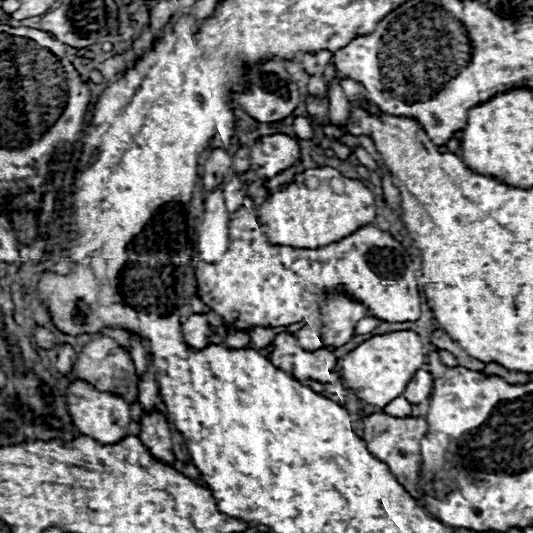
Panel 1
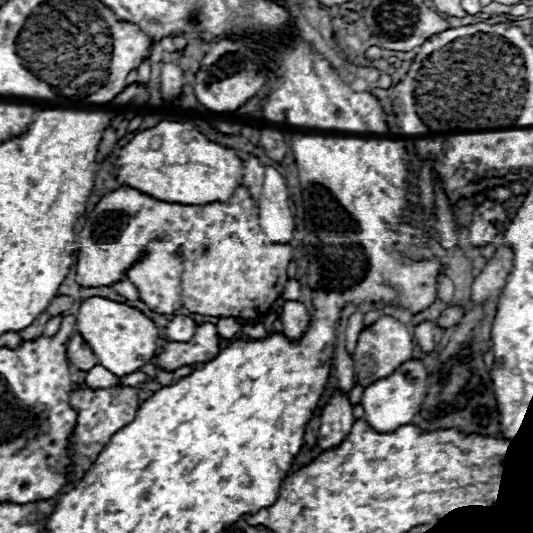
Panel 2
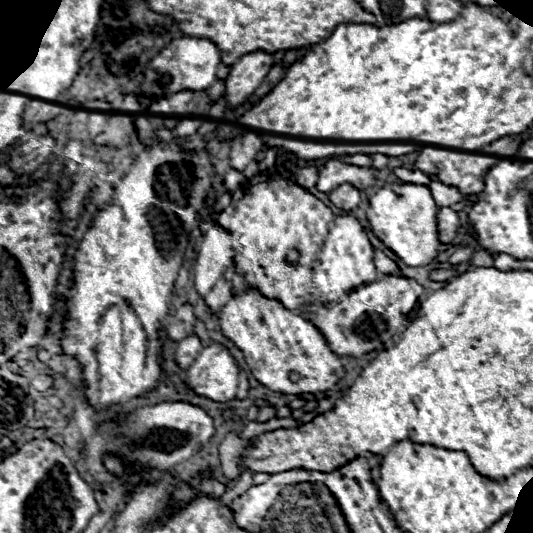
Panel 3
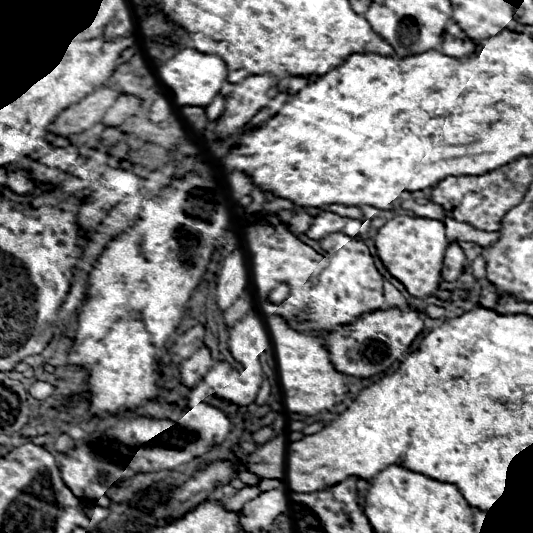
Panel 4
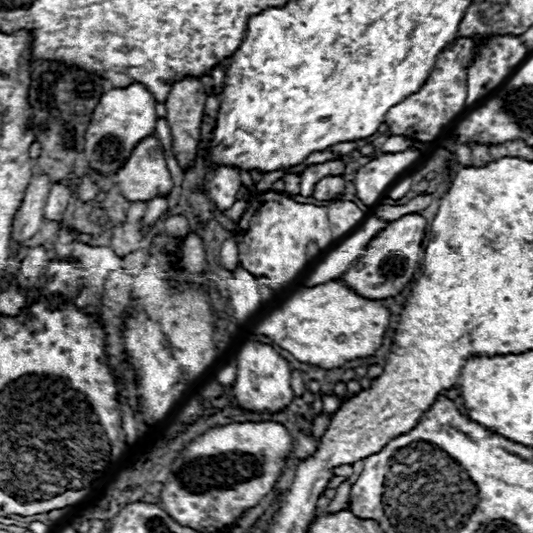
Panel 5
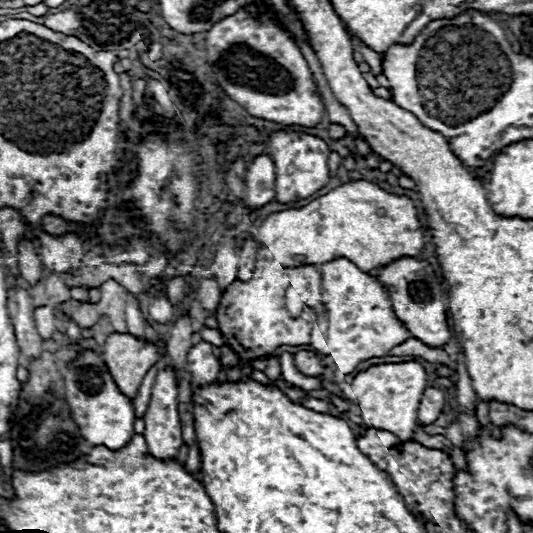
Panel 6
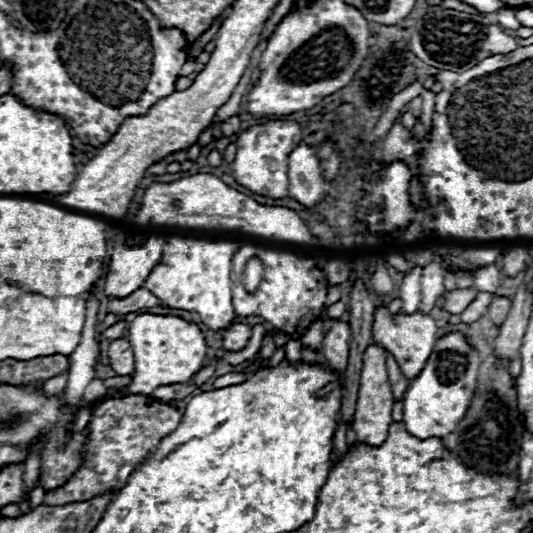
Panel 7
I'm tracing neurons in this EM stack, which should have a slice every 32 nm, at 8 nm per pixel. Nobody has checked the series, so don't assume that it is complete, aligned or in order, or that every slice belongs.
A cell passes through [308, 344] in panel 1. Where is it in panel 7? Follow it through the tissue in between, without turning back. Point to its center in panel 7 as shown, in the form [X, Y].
[238, 336]

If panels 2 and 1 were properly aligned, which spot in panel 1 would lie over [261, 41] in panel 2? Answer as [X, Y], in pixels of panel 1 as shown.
[229, 57]

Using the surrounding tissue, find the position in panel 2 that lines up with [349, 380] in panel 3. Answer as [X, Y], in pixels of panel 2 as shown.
[100, 168]

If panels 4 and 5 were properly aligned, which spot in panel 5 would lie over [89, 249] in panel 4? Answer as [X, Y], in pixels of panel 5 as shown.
[105, 334]

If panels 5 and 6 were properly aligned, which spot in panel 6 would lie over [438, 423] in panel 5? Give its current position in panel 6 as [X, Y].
[468, 143]

